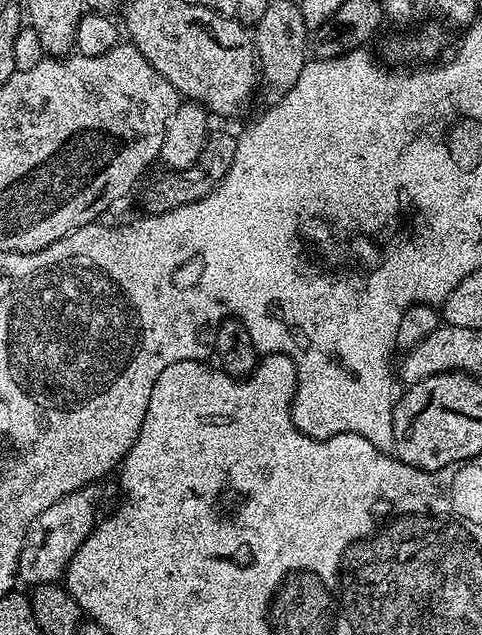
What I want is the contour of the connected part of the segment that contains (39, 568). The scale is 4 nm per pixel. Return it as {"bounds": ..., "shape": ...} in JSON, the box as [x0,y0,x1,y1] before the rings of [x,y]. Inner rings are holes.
{"bounds":[17,489,97,588],"shape":[[[82,489],[67,493],[67,497],[59,497],[55,505],[47,505],[35,521],[27,529],[23,537],[23,549],[19,553],[17,578],[23,584],[29,583],[30,588],[38,587],[44,583],[58,582],[64,576],[65,566],[75,557],[79,545],[94,529],[93,506],[97,499],[92,495],[92,490]]]}

